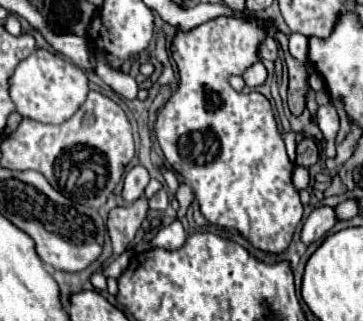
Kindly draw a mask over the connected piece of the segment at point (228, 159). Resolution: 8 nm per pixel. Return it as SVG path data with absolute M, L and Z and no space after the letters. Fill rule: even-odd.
M208 21L188 33L178 31L172 45L172 57L180 71L176 93L168 99L156 119L156 137L166 161L176 173L194 189L194 199L200 205L206 221L224 229L236 229L252 247L280 255L288 249L294 229L302 219L302 203L296 187L292 185L294 163L288 159L284 139L278 133L270 101L259 93L259 99L250 99L248 93L238 93L230 87L230 75L242 75L244 69L258 61L258 47L266 31L260 21L244 25L244 21ZM240 29L248 29L246 35Z

